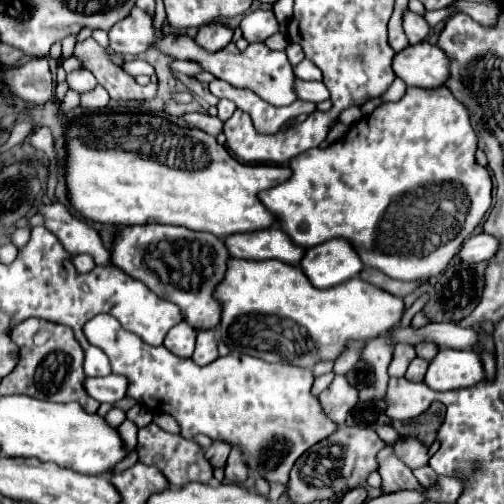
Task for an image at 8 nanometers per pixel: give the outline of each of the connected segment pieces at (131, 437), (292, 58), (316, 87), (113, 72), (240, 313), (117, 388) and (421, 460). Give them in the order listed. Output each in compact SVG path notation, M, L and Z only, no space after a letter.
M125 420L121 426L119 426L119 432L121 432L121 438L125 438L125 444L129 444L129 448L133 450L135 444L137 444L137 426L135 422L131 420Z
M289 42L285 49L285 52L292 66L298 65L305 58L301 46L297 43Z
M295 78L295 86L293 88L295 88L297 98L307 100L307 102L315 102L317 104L317 102L329 98L329 92L327 92L323 82L307 82L307 80Z
M93 38L79 42L73 56L79 58L81 66L97 78L99 86L109 92L111 100L153 100L157 94L157 84L139 86L131 76L111 62L107 50L103 50Z
M229 260L225 280L217 286L215 298L223 304L219 338L229 350L259 356L269 362L285 362L301 368L313 368L317 362L335 362L347 348L349 340L371 340L393 328L405 314L403 298L397 298L361 278L351 278L327 290L315 288L301 268L281 260Z
M109 374L103 378L87 378L85 380L85 390L89 396L93 396L97 402L119 402L127 396L127 378Z
M409 438L409 440L397 440L395 444L395 454L413 470L413 468L419 468L419 466L425 466L429 462L429 456L427 456L427 448L415 440L415 438Z

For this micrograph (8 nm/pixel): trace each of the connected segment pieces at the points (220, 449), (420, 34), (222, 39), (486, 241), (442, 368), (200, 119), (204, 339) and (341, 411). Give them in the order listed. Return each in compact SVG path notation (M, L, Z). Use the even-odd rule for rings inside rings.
M213 440L213 444L207 448L205 456L207 460L213 464L213 466L225 466L225 460L229 456L229 450L231 446L227 442L221 442L221 440Z
M407 10L405 16L403 16L403 30L405 30L407 38L409 38L409 44L419 44L431 34L431 28L425 22L425 18L413 14L411 10Z
M207 24L199 28L199 34L195 36L197 46L201 46L207 52L219 52L231 42L233 32L221 24Z
M477 234L477 236L471 236L463 246L461 246L461 252L459 252L459 258L461 260L469 260L469 262L483 262L483 260L491 260L501 248L501 242L491 236L491 234Z
M439 350L425 376L425 384L441 392L471 388L483 380L483 362L475 350Z
M199 112L199 114L183 114L183 120L187 122L189 128L199 128L199 130L203 130L207 134L213 134L213 136L217 136L221 132L221 128L223 128L223 122L219 118L203 114L203 112Z
M201 330L197 334L197 346L195 346L195 352L193 352L193 362L199 364L199 366L205 366L209 362L213 362L219 352L217 352L217 334L215 330Z
M335 376L333 382L325 392L319 396L321 410L327 418L331 418L335 424L343 424L347 418L347 412L357 404L357 390L347 384L345 376Z

